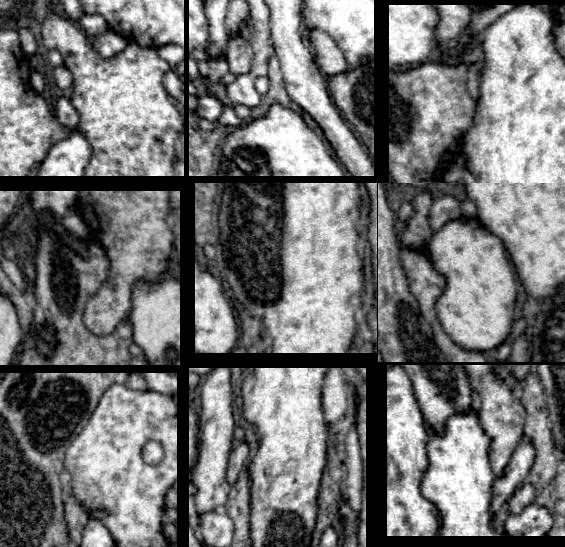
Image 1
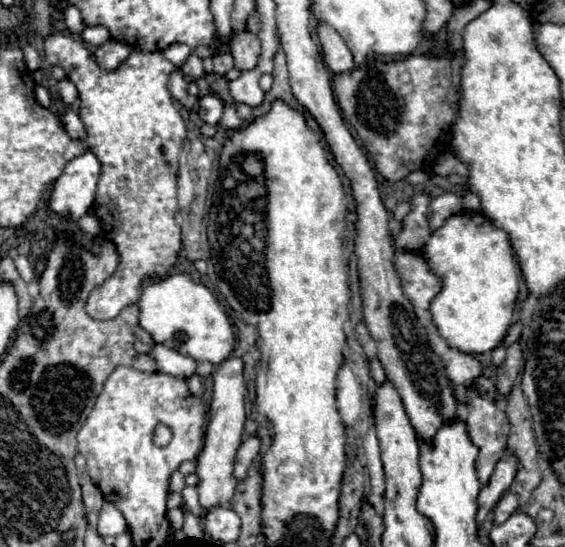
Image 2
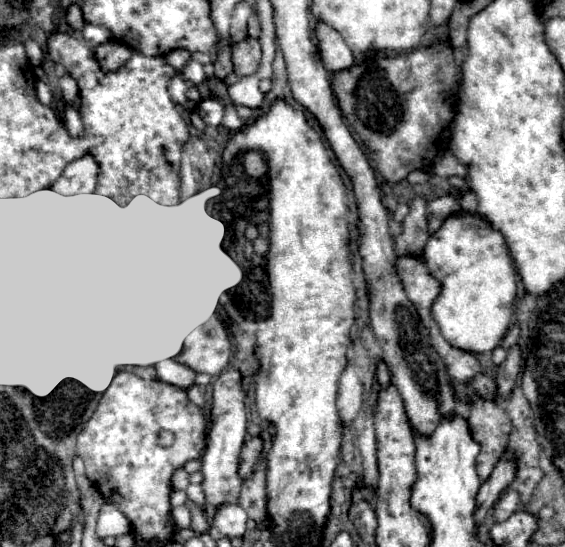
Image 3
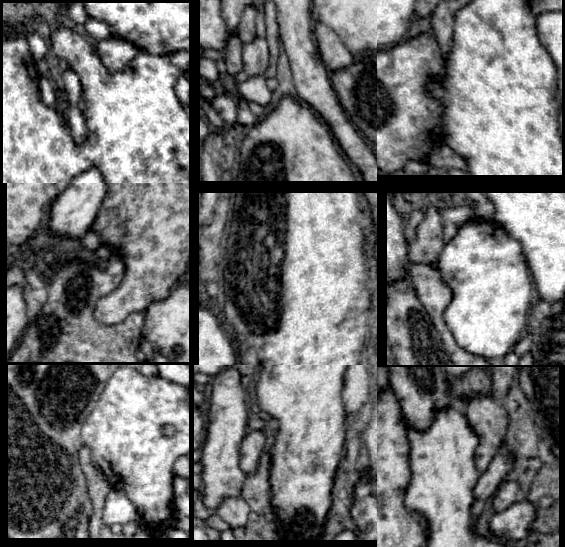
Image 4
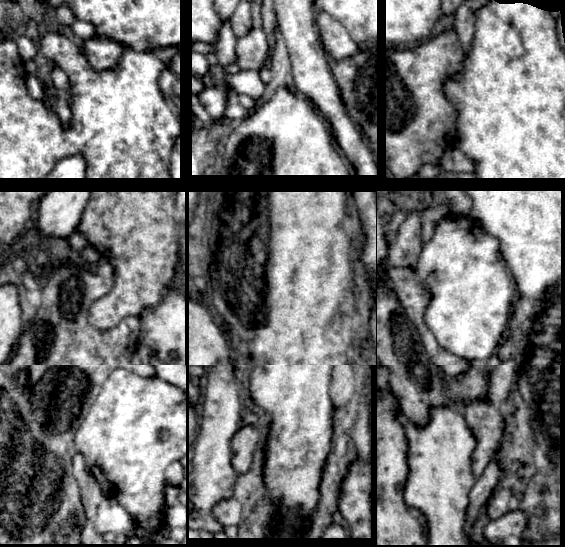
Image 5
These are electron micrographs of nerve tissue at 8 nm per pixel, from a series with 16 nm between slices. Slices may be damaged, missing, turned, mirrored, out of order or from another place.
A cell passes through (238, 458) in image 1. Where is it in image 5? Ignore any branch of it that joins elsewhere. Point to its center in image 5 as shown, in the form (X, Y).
(244, 444)

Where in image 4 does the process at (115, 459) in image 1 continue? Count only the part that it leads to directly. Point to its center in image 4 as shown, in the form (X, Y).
(126, 436)

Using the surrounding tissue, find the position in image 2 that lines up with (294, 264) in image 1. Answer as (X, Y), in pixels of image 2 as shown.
(281, 277)

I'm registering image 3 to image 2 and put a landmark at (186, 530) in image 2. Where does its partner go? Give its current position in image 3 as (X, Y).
(193, 527)

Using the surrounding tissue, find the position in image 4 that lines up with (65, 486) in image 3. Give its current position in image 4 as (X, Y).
(70, 475)

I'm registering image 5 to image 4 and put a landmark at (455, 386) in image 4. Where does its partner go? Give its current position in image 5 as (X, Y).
(453, 387)

